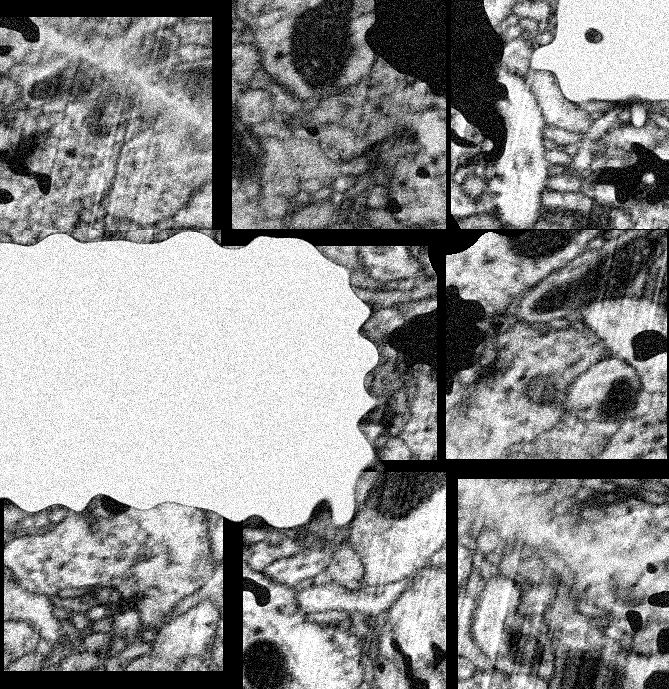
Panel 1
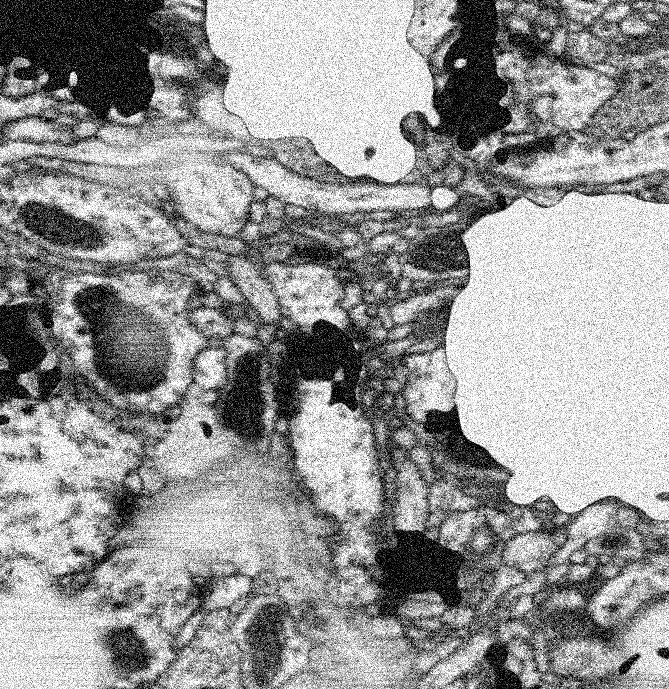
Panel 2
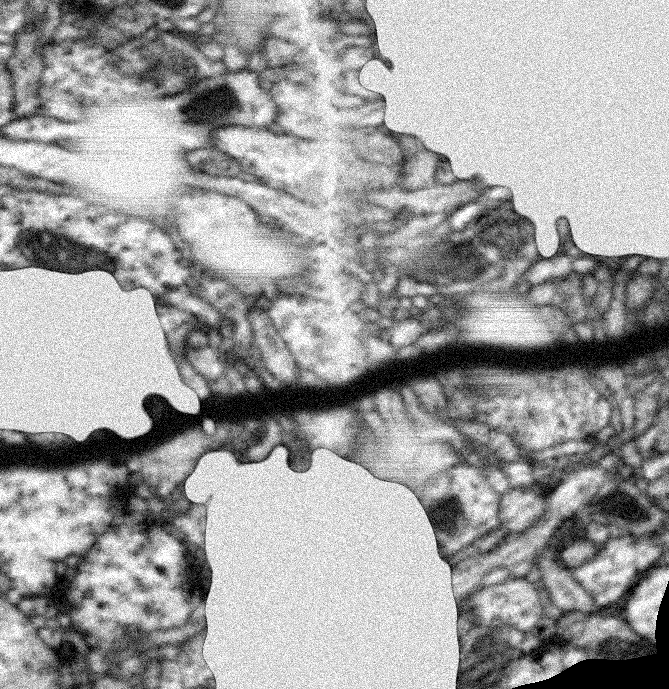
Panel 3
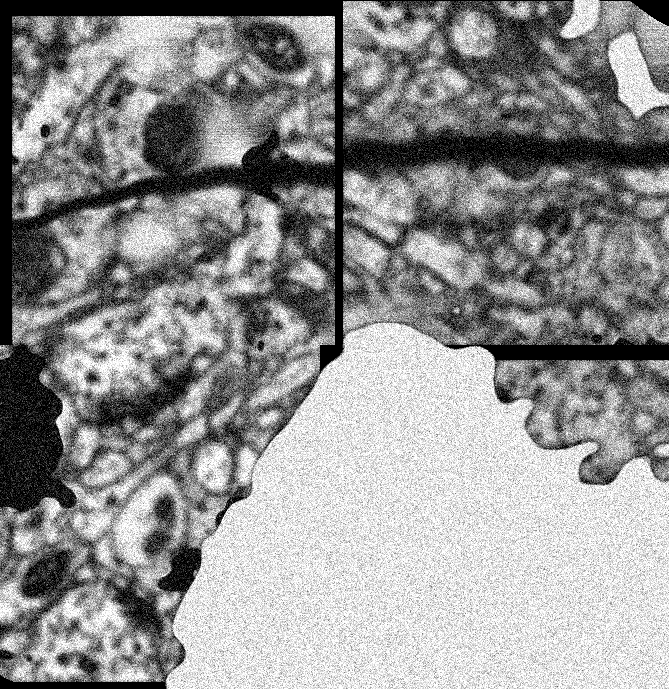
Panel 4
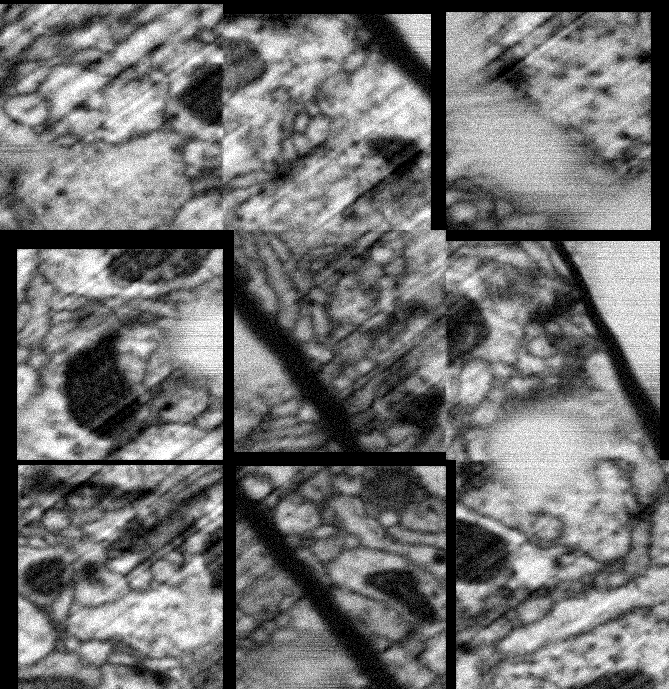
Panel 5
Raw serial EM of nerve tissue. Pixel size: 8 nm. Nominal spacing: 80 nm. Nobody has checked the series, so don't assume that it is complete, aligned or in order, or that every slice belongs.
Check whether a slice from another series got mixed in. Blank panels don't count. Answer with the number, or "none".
4

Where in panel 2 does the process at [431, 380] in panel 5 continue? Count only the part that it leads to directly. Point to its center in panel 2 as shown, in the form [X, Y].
[210, 367]

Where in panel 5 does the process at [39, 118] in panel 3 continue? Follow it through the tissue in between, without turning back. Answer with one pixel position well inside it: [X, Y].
[214, 97]

